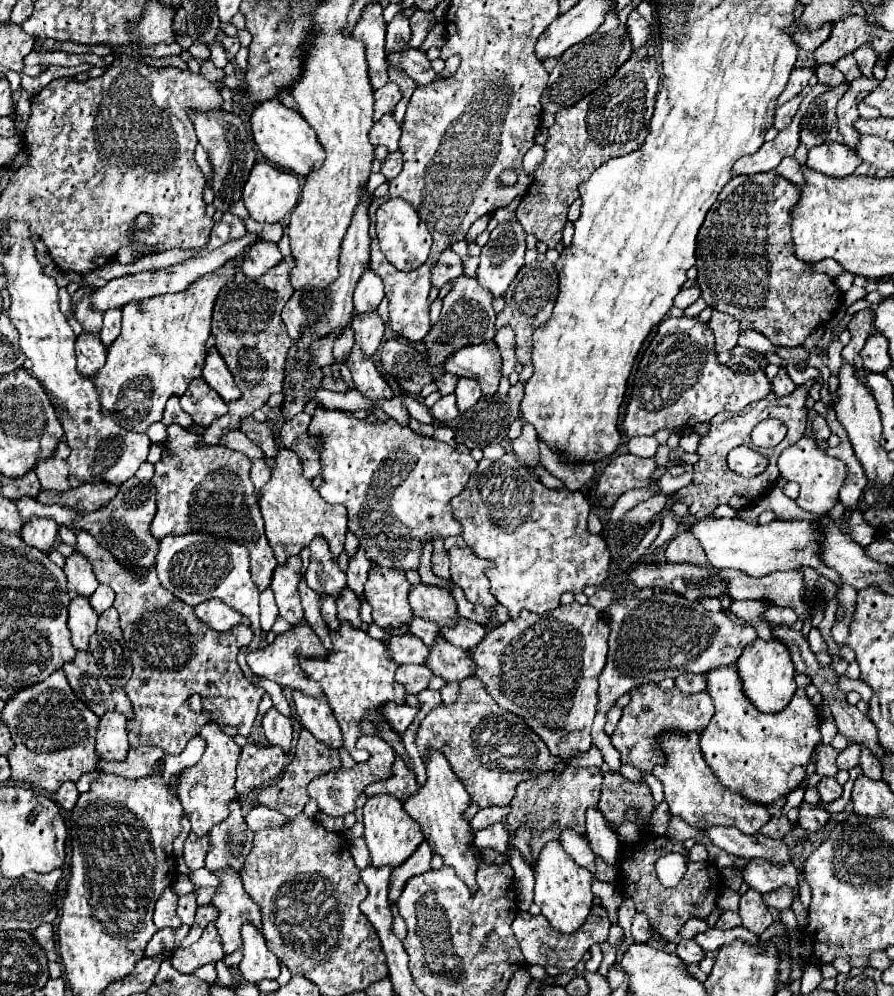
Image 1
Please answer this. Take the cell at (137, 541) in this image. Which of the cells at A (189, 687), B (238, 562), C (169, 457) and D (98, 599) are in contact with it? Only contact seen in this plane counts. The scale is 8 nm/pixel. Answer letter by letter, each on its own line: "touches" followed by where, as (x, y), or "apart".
A: touches (112, 556)
B: touches (157, 554)
C: touches (155, 512)
D: apart

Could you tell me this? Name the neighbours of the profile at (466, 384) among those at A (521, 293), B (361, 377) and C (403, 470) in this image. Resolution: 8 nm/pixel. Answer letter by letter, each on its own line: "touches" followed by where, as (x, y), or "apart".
A: apart
B: apart
C: apart

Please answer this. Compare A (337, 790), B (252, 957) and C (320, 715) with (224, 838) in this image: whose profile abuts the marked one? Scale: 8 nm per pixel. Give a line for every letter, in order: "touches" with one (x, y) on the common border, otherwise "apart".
A: apart
B: apart
C: apart

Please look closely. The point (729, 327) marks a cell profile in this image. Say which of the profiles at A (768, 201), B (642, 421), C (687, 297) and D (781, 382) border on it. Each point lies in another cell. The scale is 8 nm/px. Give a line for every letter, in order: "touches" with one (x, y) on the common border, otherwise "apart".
A: touches (729, 315)
B: touches (714, 337)
C: apart
D: apart

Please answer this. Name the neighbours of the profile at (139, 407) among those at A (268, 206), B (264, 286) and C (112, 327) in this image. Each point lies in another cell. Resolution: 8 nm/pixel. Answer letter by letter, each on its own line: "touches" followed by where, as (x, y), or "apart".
A: apart
B: touches (219, 292)
C: touches (120, 329)

